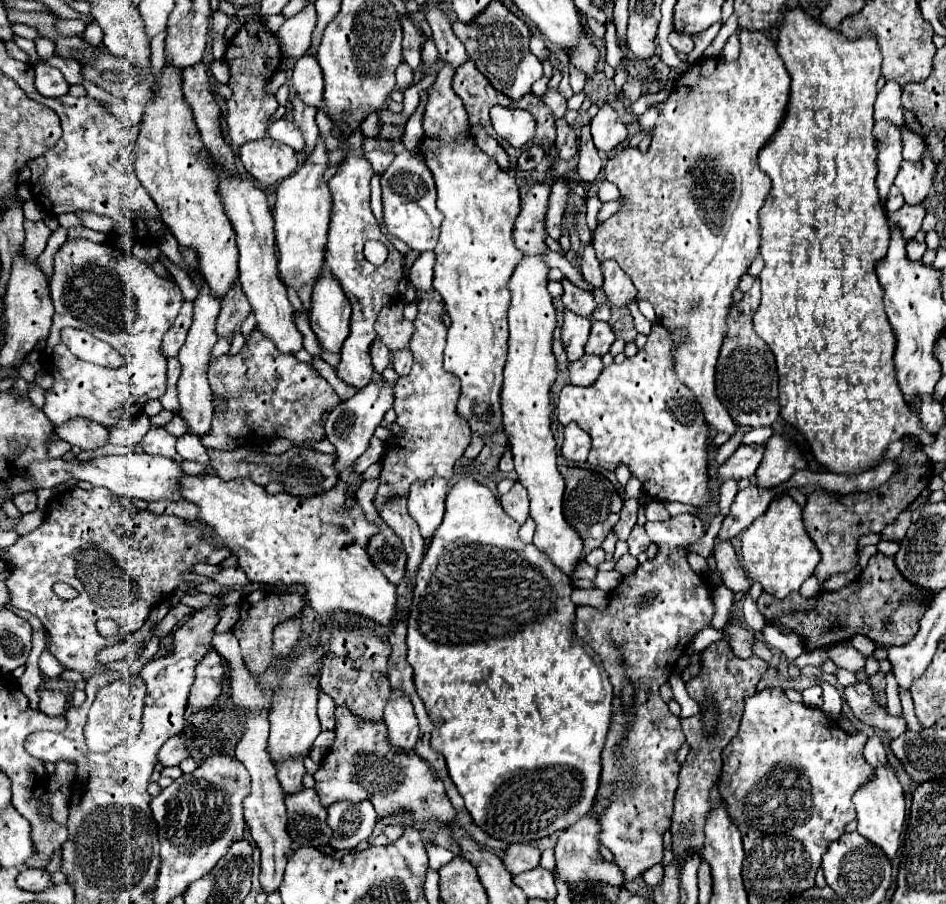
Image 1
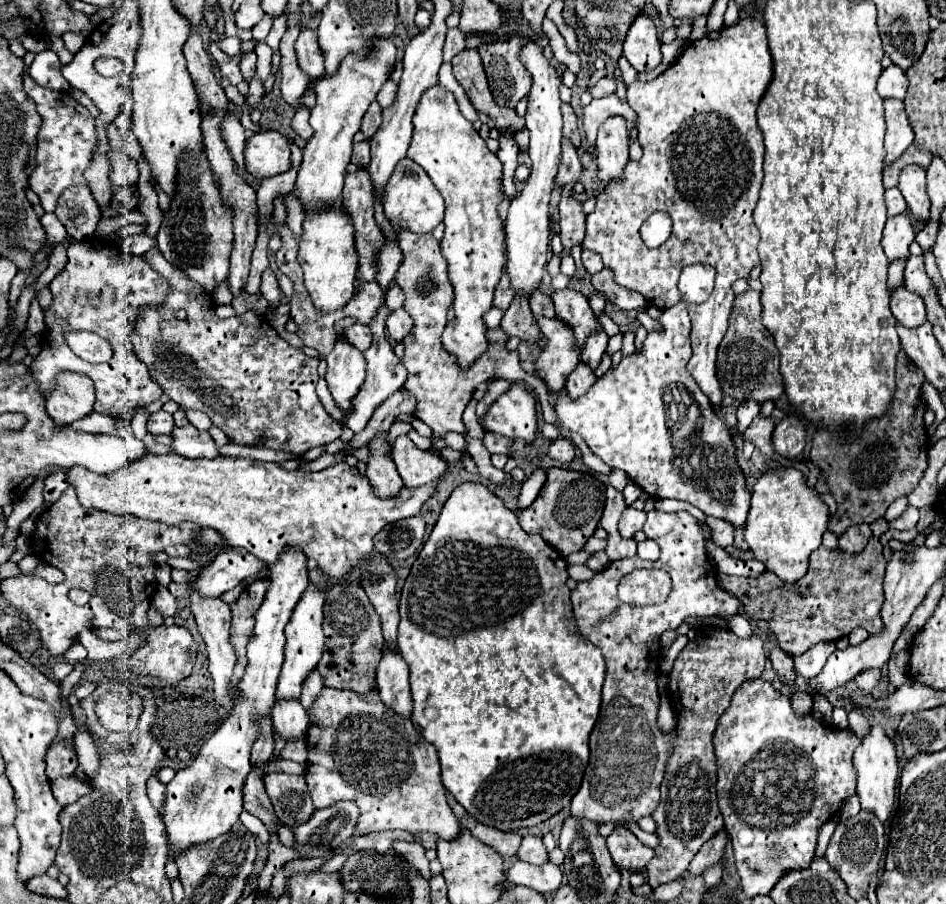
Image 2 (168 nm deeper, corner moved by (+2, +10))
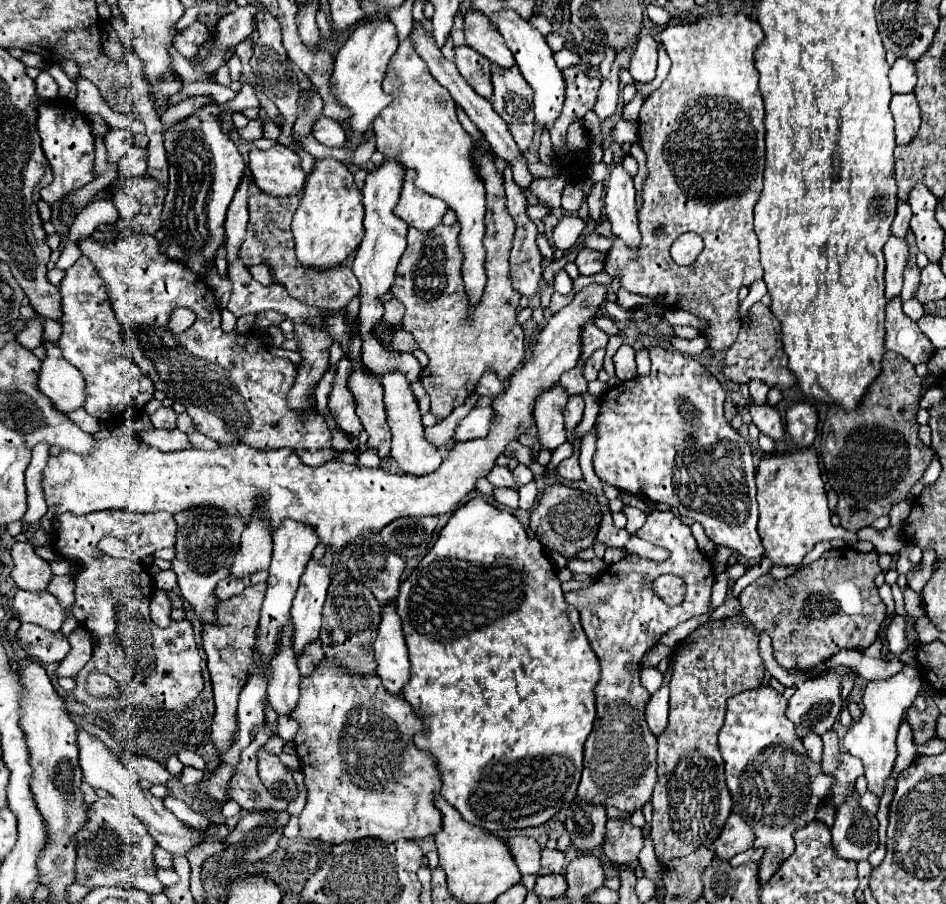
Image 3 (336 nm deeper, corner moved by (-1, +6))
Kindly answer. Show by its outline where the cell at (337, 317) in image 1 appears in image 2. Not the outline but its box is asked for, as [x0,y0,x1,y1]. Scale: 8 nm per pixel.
[297,206,359,310]

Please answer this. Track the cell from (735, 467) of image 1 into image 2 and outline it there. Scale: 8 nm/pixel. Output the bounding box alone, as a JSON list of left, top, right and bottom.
[743,416,792,467]

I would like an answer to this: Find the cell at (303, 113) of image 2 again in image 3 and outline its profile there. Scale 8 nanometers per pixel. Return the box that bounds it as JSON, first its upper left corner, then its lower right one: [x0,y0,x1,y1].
[312,116,346,148]

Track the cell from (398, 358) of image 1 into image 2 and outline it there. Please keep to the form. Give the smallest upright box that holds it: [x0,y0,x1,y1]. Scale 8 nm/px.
[387,308,411,342]

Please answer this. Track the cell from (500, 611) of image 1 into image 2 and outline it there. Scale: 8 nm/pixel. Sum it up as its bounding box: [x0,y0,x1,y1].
[397,482,605,832]

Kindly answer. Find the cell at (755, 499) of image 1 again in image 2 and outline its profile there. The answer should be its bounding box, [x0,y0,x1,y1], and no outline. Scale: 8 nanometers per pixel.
[571,510,741,824]

